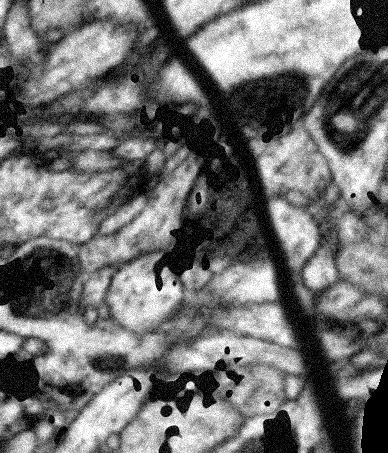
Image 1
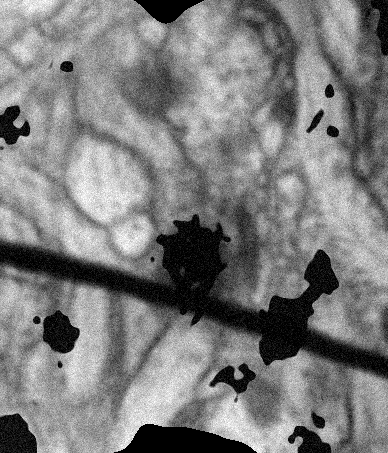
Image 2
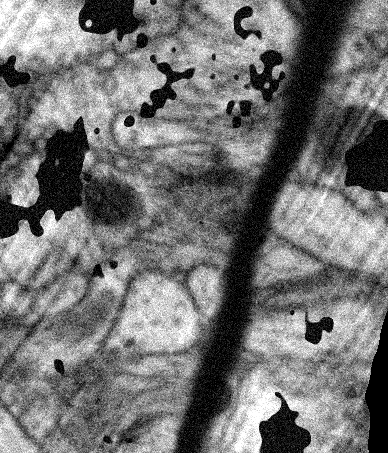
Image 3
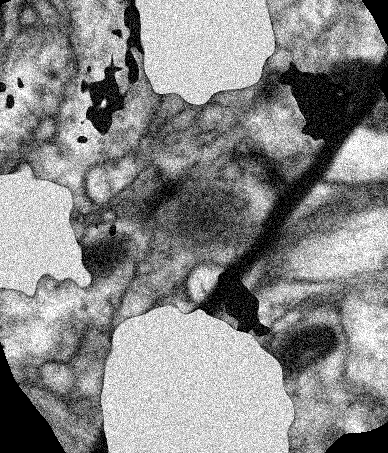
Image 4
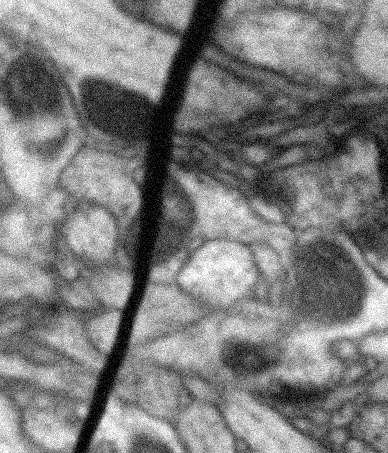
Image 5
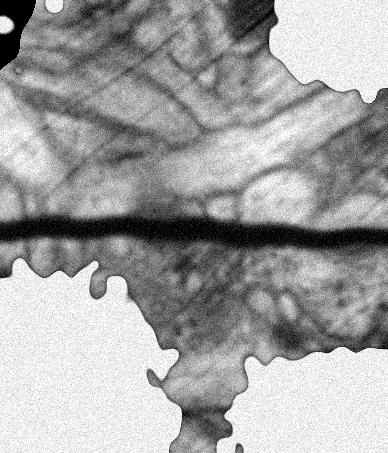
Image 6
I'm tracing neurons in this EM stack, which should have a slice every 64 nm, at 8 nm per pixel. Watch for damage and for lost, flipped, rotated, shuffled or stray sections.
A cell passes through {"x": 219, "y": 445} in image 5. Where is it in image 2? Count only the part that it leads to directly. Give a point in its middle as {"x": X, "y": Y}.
{"x": 0, "y": 231}

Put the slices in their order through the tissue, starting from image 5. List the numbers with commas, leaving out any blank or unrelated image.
5, 1, 6, 2, 4, 3

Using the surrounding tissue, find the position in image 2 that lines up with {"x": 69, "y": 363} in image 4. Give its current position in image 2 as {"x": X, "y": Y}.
{"x": 155, "y": 54}

